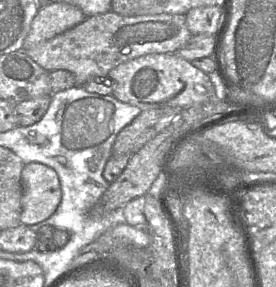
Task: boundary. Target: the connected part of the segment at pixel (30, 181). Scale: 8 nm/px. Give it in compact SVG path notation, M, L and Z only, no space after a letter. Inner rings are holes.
M40 162L24 164L21 224L34 225L48 219L57 210L62 190L57 172Z

